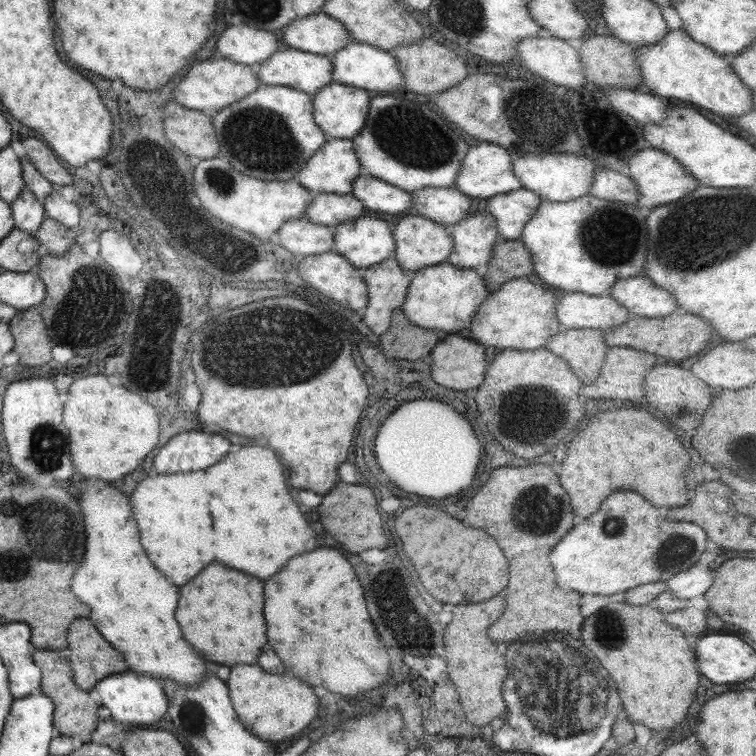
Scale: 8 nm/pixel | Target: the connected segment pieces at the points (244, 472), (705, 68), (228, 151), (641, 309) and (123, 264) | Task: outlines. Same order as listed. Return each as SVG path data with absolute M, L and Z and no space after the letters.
M247 446L201 472L201 490L211 506L215 562L255 578L273 576L291 556L313 550L313 530L285 488L283 468L269 448Z
M681 29L668 30L659 42L636 48L635 62L650 94L663 100L685 100L729 120L751 109L752 91L733 72L729 58L691 40Z
M259 86L251 94L221 108L212 117L219 154L245 176L259 180L291 180L327 137L312 120L313 102L307 93L284 86Z
M644 275L615 281L607 296L624 306L633 316L656 319L679 310L677 300Z
M105 230L99 236L98 256L117 276L135 276L141 270L141 258L129 244L129 240L113 230Z

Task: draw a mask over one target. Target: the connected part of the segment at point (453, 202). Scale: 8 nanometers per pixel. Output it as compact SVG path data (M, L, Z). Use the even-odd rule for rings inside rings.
M452 187L421 188L413 191L410 196L411 208L415 214L443 226L453 226L463 220L471 206L471 198Z

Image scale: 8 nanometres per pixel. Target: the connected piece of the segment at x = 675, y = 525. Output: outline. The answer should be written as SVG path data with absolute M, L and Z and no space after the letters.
M615 492L601 502L595 514L585 518L581 524L573 526L561 538L561 542L555 544L555 548L547 558L551 568L555 570L559 588L569 588L579 594L609 596L615 592L623 592L627 588L635 588L640 584L666 581L675 573L687 570L689 566L695 565L704 553L706 538L705 532L694 523L680 520L667 521L659 515L657 507L649 504L645 498L633 492Z

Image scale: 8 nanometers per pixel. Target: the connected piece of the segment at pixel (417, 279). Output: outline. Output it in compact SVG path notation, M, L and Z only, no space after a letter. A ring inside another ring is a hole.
M443 262L415 271L407 285L405 301L401 305L407 320L417 327L437 330L443 334L462 334L477 313L477 307L487 299L491 290L485 286L481 271L459 268Z

